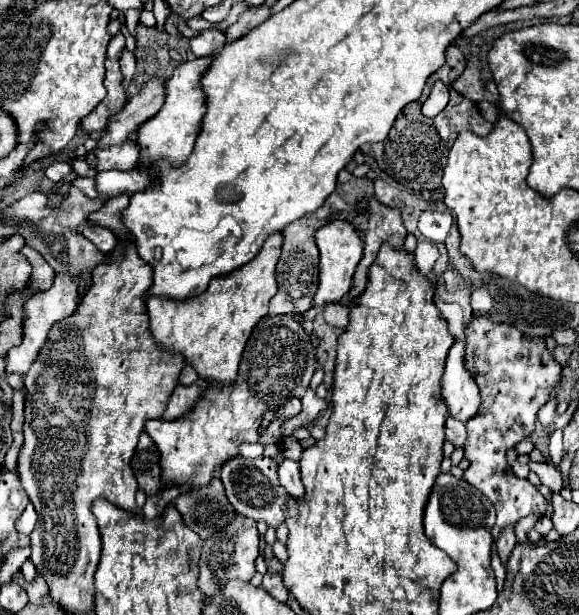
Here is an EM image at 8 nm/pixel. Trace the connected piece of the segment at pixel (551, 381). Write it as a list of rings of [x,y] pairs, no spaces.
[[[472,318],[468,322],[468,326],[464,328],[464,362],[466,368],[474,374],[480,396],[482,396],[482,404],[478,414],[468,420],[466,428],[468,428],[468,440],[464,446],[464,454],[470,460],[470,468],[464,472],[464,480],[470,482],[474,488],[478,488],[482,494],[486,494],[486,498],[490,498],[490,502],[496,508],[496,524],[492,526],[492,536],[498,538],[500,530],[508,524],[516,524],[520,518],[536,512],[536,514],[544,514],[546,512],[546,498],[536,490],[536,486],[532,486],[528,480],[518,478],[512,472],[512,468],[506,460],[506,452],[510,448],[514,448],[522,438],[530,436],[534,430],[534,422],[536,422],[536,412],[540,410],[540,406],[544,406],[550,398],[550,390],[554,388],[554,384],[560,380],[560,364],[554,360],[554,356],[546,350],[544,338],[528,338],[526,334],[522,334],[518,328],[510,326],[510,324],[496,324],[490,322],[488,318]]]

